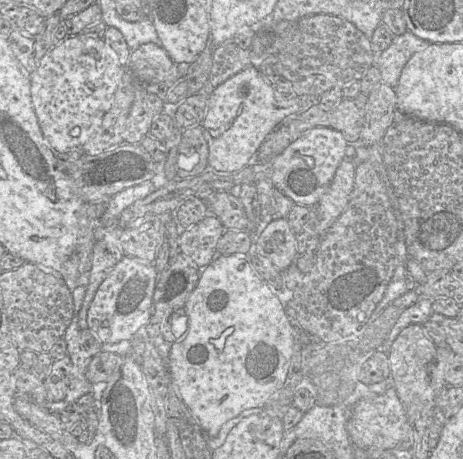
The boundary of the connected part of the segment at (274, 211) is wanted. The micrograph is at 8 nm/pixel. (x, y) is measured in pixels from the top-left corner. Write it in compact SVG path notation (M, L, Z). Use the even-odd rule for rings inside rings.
M261 179L256 183L261 205L261 222L268 224L273 220L287 218L295 202L278 190L271 180Z

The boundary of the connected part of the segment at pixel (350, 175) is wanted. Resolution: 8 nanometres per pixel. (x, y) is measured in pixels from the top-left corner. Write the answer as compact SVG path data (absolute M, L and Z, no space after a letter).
M345 157L339 164L331 185L317 204L320 235L326 233L348 206L354 190L355 176L353 159Z

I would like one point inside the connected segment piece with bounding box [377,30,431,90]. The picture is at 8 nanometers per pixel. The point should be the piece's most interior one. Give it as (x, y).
(391, 62)

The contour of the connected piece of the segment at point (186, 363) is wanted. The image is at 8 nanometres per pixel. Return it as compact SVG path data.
M246 254L220 255L214 259L200 273L199 281L185 304L185 312L189 321L188 331L172 344L166 366L181 399L191 411L208 439L210 439L218 434L221 427L228 420L237 417L245 410L262 407L284 385L294 352L295 330L289 321L284 304L269 285L258 275L250 262L250 258Z

